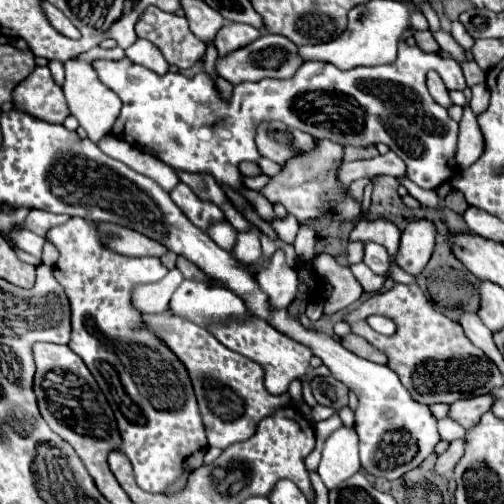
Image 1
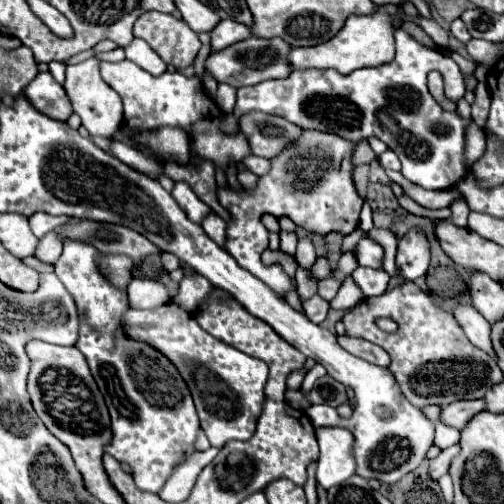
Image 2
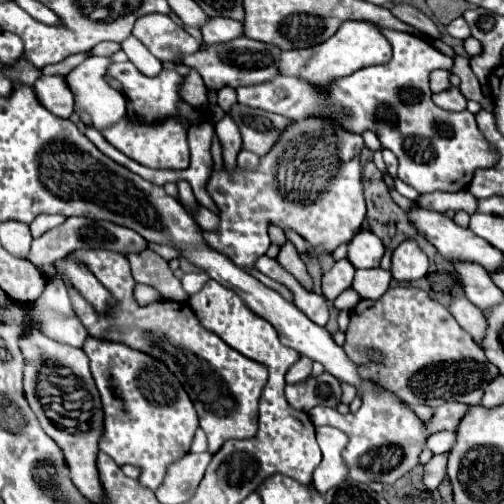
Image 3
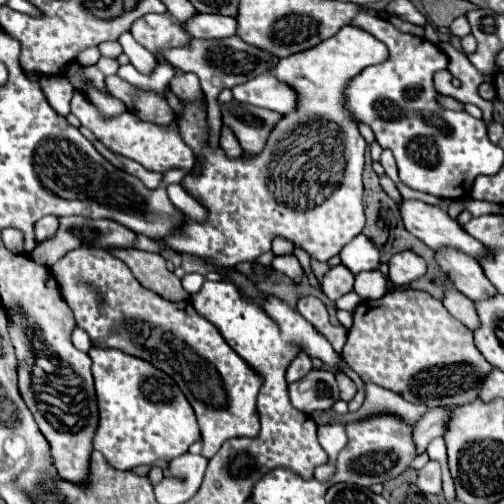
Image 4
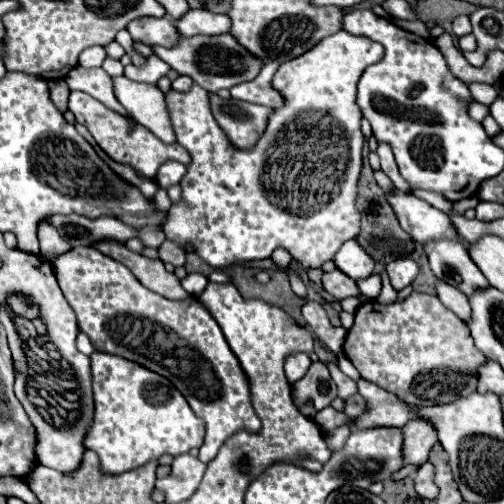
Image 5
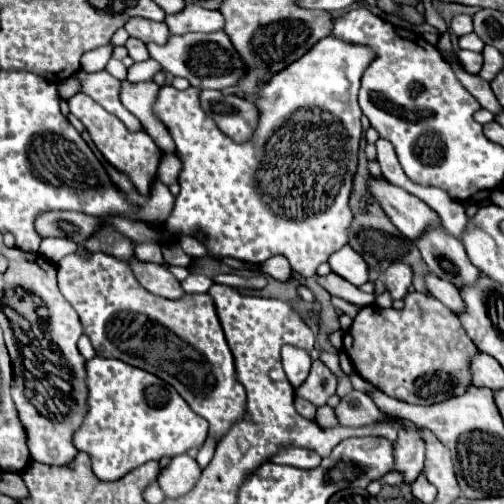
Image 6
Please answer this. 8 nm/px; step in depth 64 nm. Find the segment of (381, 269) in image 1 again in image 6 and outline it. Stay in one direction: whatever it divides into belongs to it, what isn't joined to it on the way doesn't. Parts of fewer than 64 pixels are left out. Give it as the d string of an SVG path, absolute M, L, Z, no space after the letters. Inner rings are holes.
M346 244L338 252L334 252L330 256L328 264L330 264L332 272L346 278L354 286L362 286L364 282L368 282L370 268L368 268L368 264L364 264L364 258L350 244Z

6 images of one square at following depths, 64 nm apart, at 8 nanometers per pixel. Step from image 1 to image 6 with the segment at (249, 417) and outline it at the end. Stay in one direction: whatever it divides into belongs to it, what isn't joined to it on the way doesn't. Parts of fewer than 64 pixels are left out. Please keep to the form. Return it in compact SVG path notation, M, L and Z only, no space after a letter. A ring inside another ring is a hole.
M104 252L90 254L68 254L58 262L58 286L64 298L78 312L84 334L88 334L98 356L118 358L126 364L152 372L166 380L170 386L178 390L178 394L188 402L188 406L202 418L208 420L210 432L200 448L196 462L206 468L214 456L216 444L224 438L224 434L232 428L234 422L246 416L246 390L236 378L234 356L226 344L222 334L222 326L218 322L214 304L208 294L184 294L178 300L168 300L162 296L154 296L134 278L130 266L122 260L116 260Z

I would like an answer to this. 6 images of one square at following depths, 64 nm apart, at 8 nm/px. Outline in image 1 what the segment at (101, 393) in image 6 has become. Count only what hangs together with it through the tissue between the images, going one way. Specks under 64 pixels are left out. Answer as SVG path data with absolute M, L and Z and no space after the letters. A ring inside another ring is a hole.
M70 218L66 224L48 230L46 240L50 240L60 252L54 266L54 278L62 284L70 300L72 340L68 346L84 360L112 406L122 434L120 450L130 458L138 486L146 492L164 492L164 488L168 488L184 468L200 468L204 464L204 452L208 450L206 428L188 370L184 370L184 364L176 360L176 354L156 334L144 328L142 312L132 304L134 286L158 282L168 274L168 270L162 266L160 258L132 258L112 252L100 240L98 226L84 218Z

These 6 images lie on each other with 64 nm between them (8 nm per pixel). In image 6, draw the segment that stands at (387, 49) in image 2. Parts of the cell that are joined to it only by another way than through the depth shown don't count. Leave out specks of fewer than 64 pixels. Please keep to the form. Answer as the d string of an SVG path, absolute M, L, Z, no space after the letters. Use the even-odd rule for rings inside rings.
M328 36L328 38L320 40L300 60L288 64L288 68L280 70L278 76L272 76L272 80L264 86L262 96L256 102L256 106L260 108L260 126L256 128L256 134L252 136L252 140L246 142L246 144L236 144L230 138L226 138L224 134L220 134L220 128L214 124L214 120L210 120L210 116L206 116L206 112L200 108L200 90L198 88L190 86L188 90L176 90L172 86L162 86L160 92L158 92L154 112L158 114L158 118L166 124L168 132L172 134L172 138L176 142L176 150L178 150L180 160L182 160L182 172L180 172L180 178L178 178L180 194L176 196L176 204L174 204L172 214L164 222L164 228L168 230L168 234L180 238L180 236L196 236L202 230L206 234L206 250L212 258L230 256L230 258L260 264L274 254L284 254L298 274L302 274L304 278L312 276L316 272L316 268L330 258L332 252L340 250L350 240L352 210L348 206L348 200L350 200L352 180L354 180L356 166L358 166L358 146L360 146L360 138L362 138L362 126L360 126L362 110L358 106L358 88L360 88L360 78L362 78L364 70L368 68L368 64L374 58L376 58L376 52L372 52L372 48L368 48L368 46L352 44L352 42L346 42L346 40L336 38L336 36ZM314 108L318 108L322 112L328 112L328 114L316 114Z

